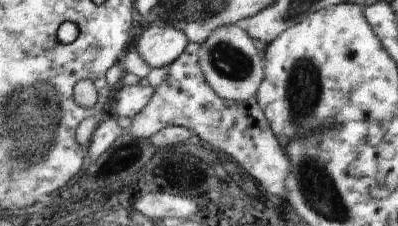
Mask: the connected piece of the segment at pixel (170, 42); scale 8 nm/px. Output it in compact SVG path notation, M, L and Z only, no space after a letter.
M156 23L138 38L136 50L141 52L152 68L164 68L180 59L189 44L189 36L182 29Z

